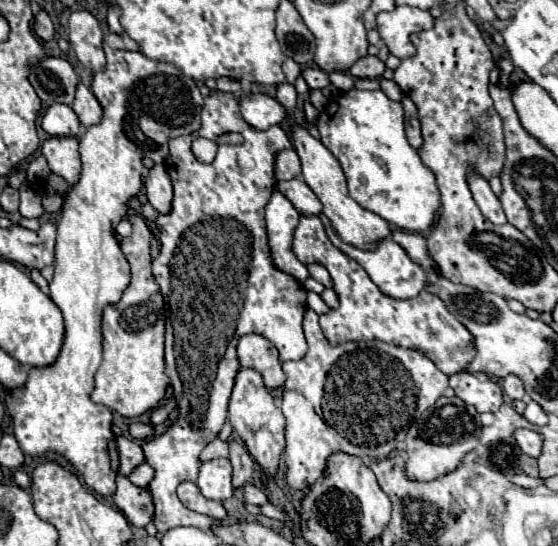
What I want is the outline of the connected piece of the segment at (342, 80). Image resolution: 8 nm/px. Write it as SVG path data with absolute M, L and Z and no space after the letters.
M335 71L329 75L329 79L340 91L348 91L353 87L353 77L348 73L337 73Z

